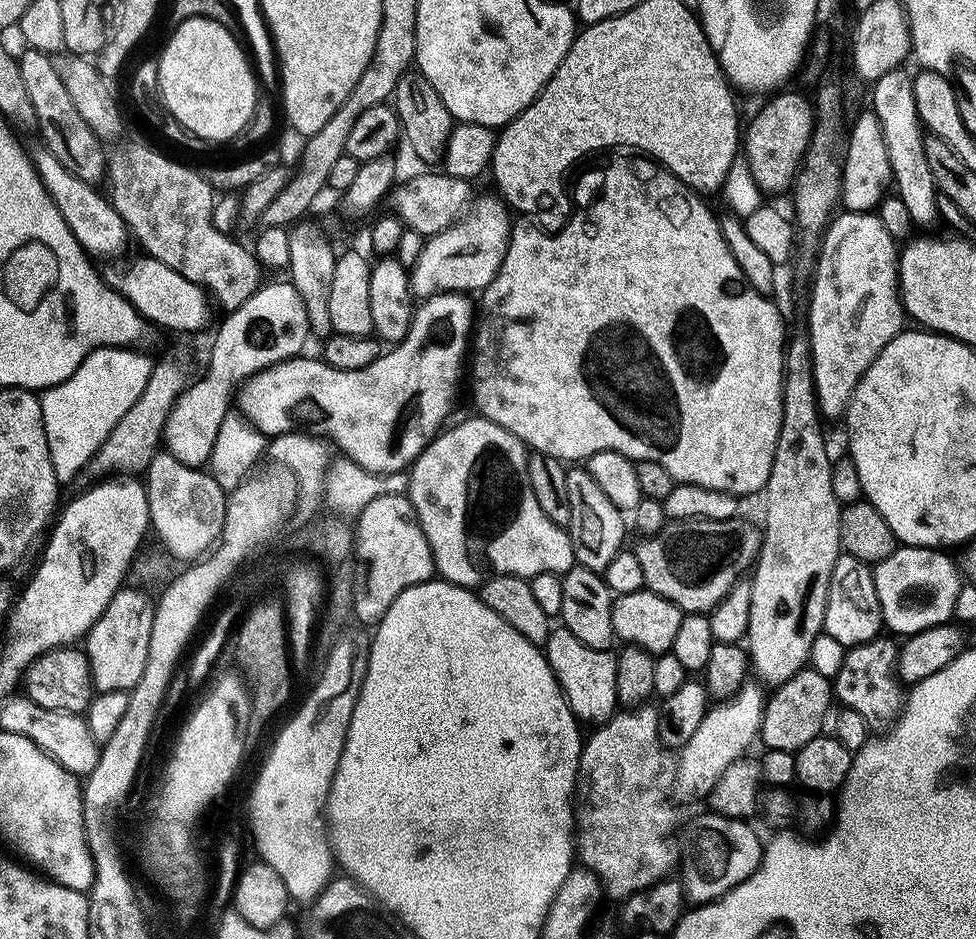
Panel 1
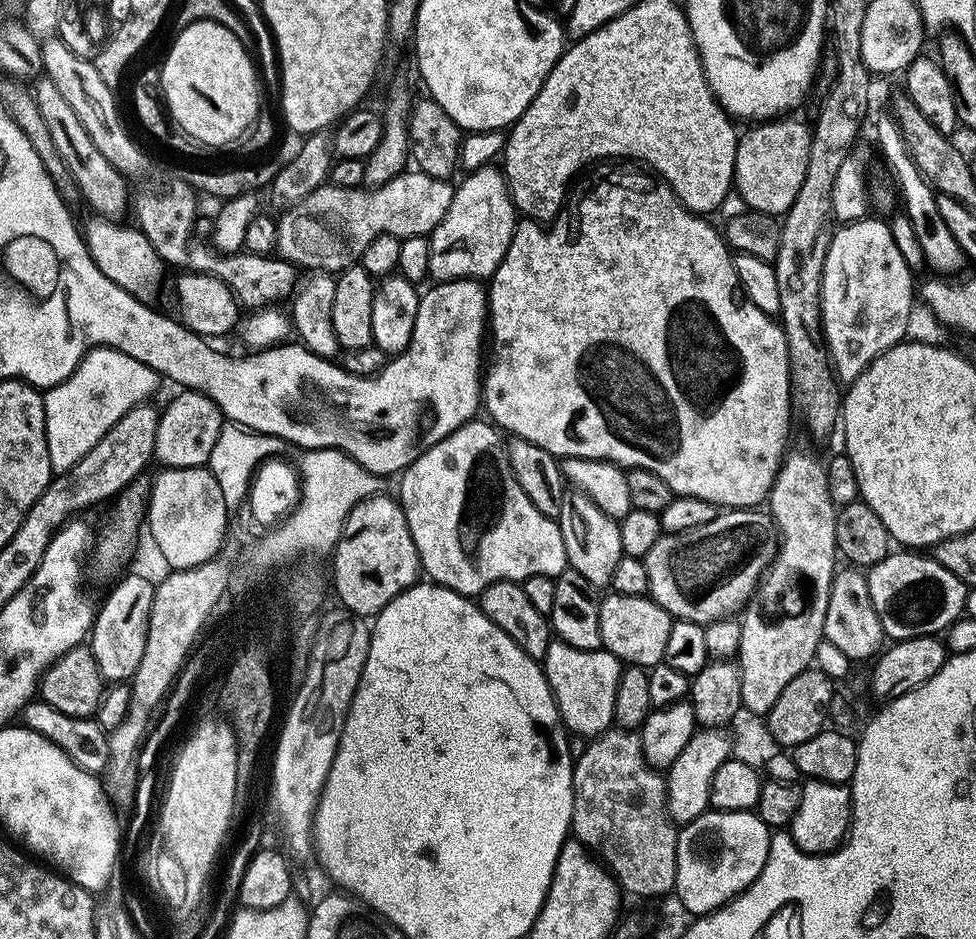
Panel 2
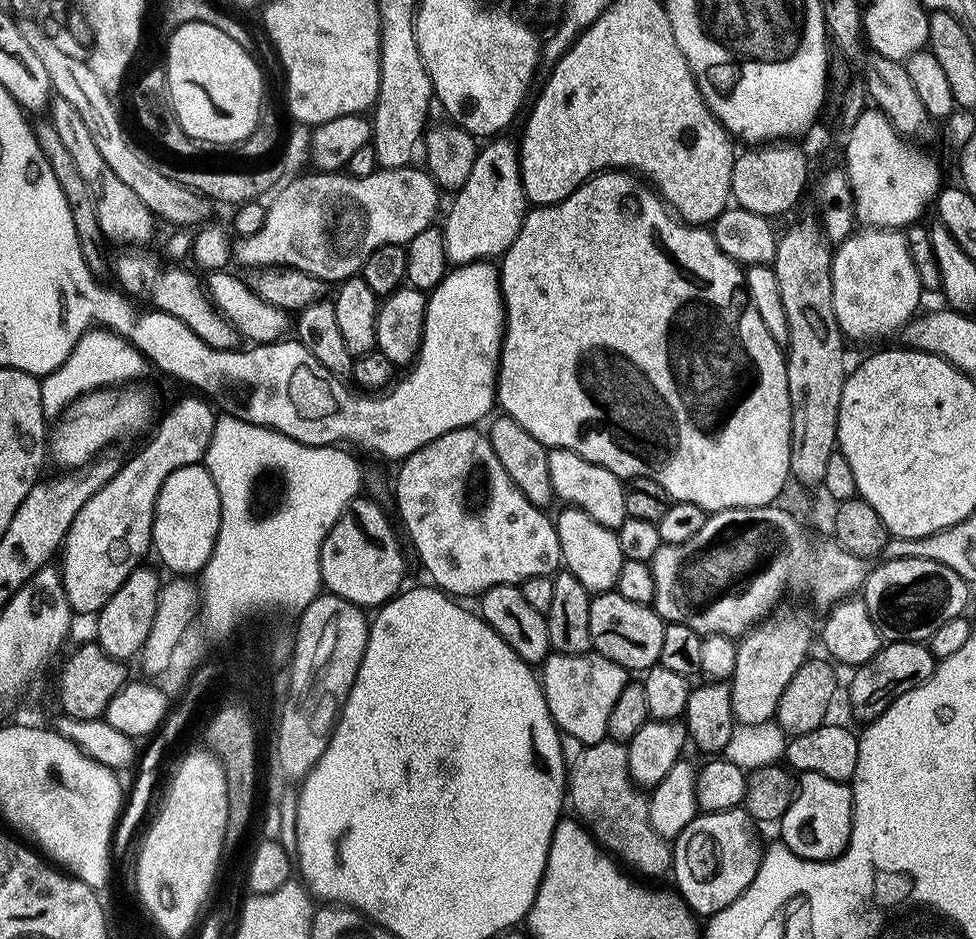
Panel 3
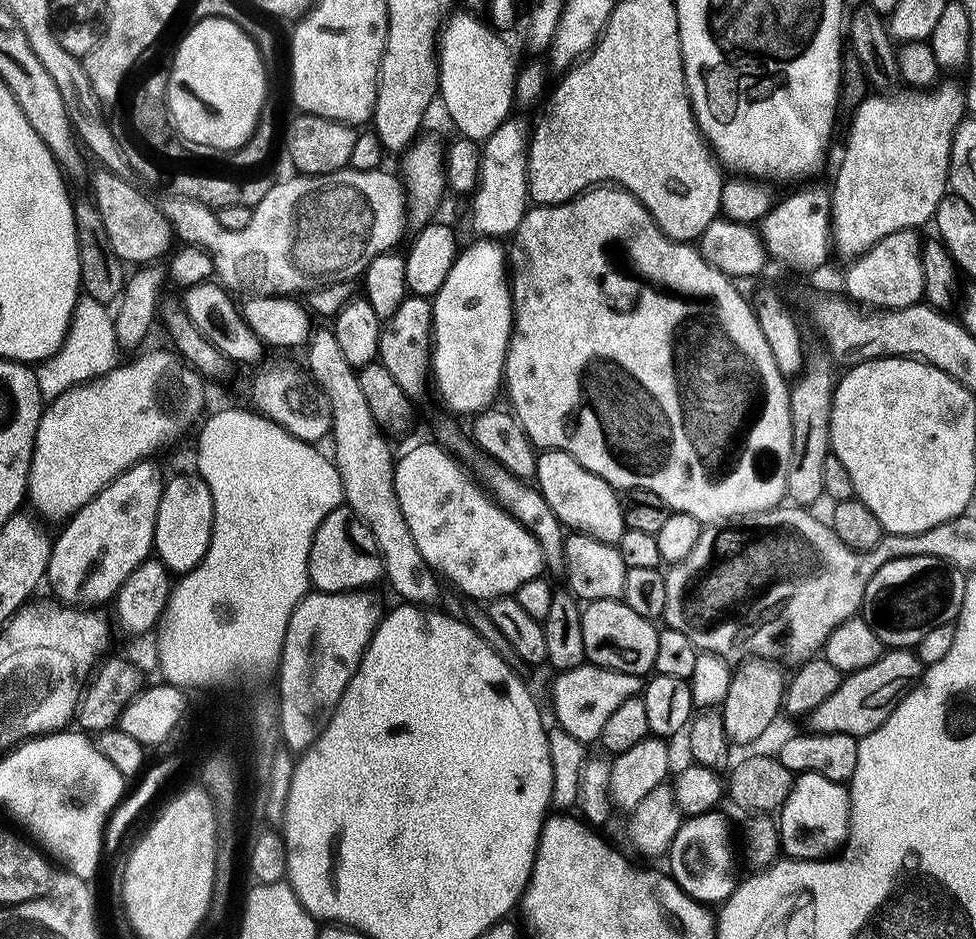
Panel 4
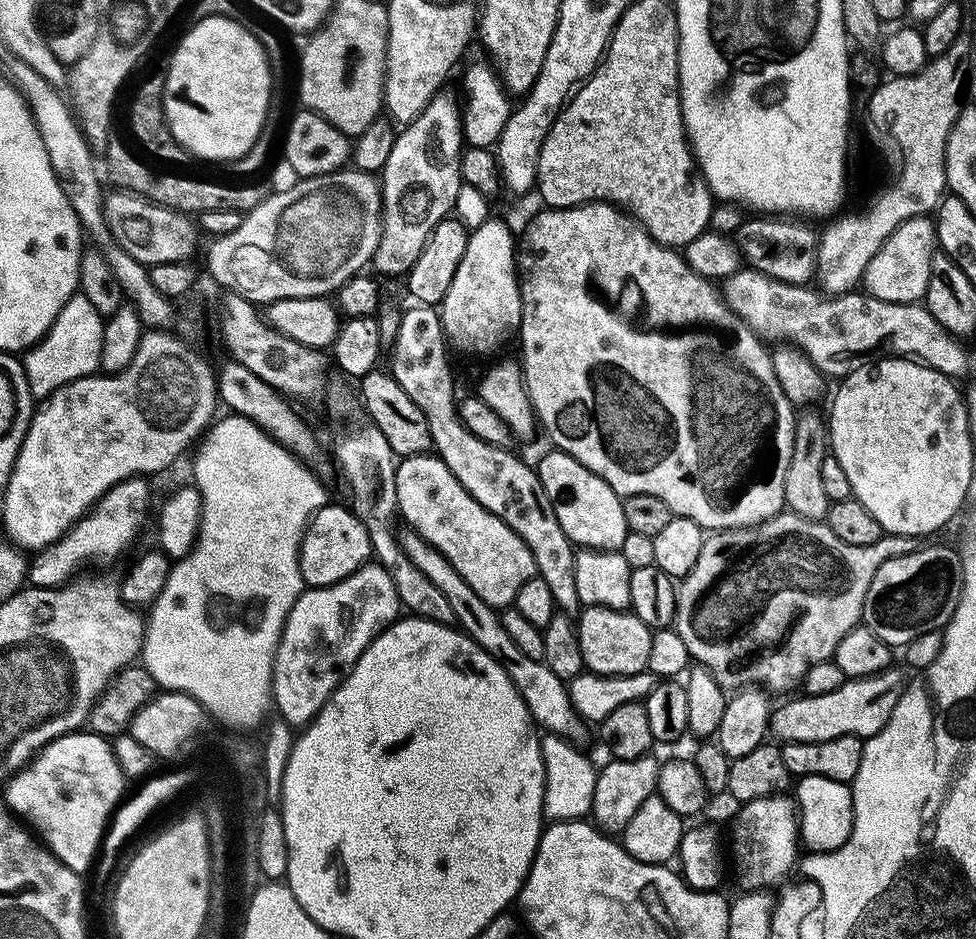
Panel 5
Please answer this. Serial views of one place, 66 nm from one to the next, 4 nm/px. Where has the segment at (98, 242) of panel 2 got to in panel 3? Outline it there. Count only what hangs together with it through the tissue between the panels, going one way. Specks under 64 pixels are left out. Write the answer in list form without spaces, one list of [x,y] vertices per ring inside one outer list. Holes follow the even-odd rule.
[[[128,250],[128,252],[117,260],[113,261],[112,270],[118,280],[117,285],[121,291],[127,295],[138,295],[150,286],[151,304],[157,311],[173,314],[174,318],[184,322],[190,326],[193,335],[209,346],[209,349],[226,349],[231,351],[239,342],[240,336],[227,319],[212,305],[212,301],[207,297],[207,293],[203,290],[195,276],[184,270],[182,266],[166,266],[166,269],[156,273],[157,262],[145,256],[142,250]]]

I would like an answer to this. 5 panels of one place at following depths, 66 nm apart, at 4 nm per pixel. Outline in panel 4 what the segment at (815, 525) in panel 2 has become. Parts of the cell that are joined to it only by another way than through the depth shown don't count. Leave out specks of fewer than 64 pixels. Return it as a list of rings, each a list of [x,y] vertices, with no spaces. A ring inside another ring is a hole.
[[[749,658],[733,671],[730,690],[726,690],[722,705],[725,734],[731,743],[752,742],[775,716],[781,715],[786,687],[786,673],[783,670],[785,671],[775,660]]]

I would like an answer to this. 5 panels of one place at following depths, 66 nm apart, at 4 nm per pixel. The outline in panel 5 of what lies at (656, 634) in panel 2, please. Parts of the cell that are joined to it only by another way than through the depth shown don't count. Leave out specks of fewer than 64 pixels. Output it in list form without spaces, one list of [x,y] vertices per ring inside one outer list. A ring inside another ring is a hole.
[[[602,606],[585,607],[579,613],[576,624],[584,667],[589,673],[602,676],[628,676],[645,671],[650,662],[652,634],[653,629],[648,628],[646,622],[639,620],[630,610],[619,612]]]

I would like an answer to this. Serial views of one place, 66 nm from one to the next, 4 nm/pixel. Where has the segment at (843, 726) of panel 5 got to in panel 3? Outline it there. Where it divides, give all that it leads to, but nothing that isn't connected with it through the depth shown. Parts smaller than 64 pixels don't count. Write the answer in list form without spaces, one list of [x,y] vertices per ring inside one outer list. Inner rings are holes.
[[[894,640],[885,643],[865,664],[859,665],[848,688],[852,712],[861,722],[877,720],[899,696],[914,686],[926,682],[934,674],[937,659],[927,643],[918,640]]]

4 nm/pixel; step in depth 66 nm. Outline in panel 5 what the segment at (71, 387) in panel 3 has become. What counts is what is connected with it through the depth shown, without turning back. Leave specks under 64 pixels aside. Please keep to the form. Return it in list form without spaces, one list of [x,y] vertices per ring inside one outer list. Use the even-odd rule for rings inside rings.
[[[74,294],[62,306],[47,335],[39,344],[23,353],[24,373],[33,397],[46,398],[54,390],[75,380],[83,380],[100,368],[105,317],[92,305],[93,297],[88,294]]]

